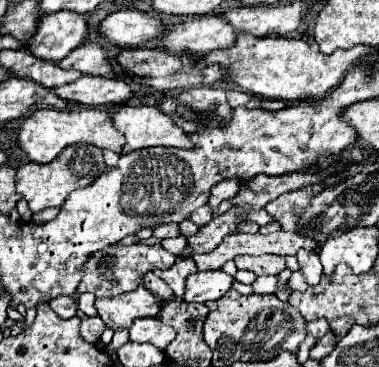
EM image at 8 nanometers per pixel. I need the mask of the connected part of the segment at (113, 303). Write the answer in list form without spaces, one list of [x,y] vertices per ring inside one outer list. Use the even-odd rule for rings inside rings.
[[[143,286],[129,294],[113,296],[113,298],[97,298],[95,300],[95,310],[103,318],[103,322],[111,330],[119,328],[129,328],[135,318],[157,318],[161,310],[161,302],[149,294]]]

